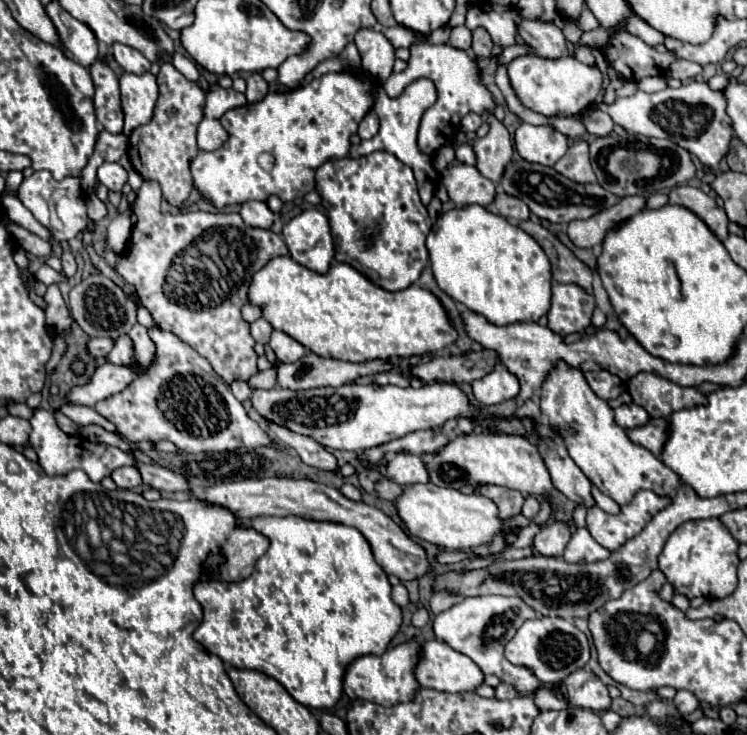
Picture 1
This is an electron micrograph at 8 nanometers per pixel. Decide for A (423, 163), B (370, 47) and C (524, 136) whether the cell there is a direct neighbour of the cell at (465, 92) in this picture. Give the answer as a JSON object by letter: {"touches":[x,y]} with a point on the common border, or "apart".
{"A":{"touches":[425,109]},"B":{"touches":[386,78]},"C":"apart"}

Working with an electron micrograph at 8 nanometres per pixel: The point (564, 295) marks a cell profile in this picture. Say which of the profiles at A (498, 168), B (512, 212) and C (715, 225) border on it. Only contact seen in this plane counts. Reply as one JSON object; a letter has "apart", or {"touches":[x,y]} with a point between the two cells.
{"A":"apart","B":"apart","C":"apart"}

